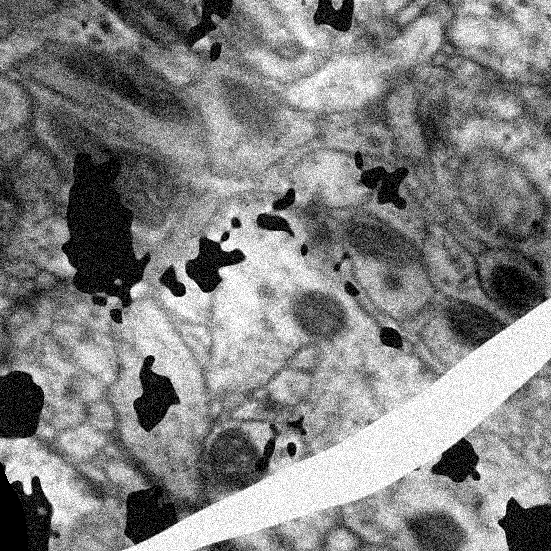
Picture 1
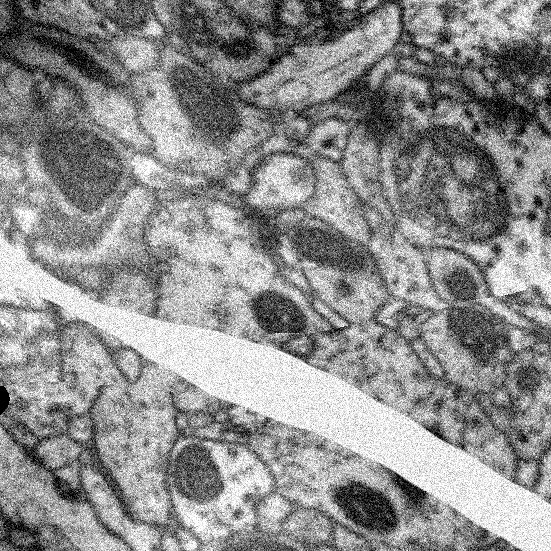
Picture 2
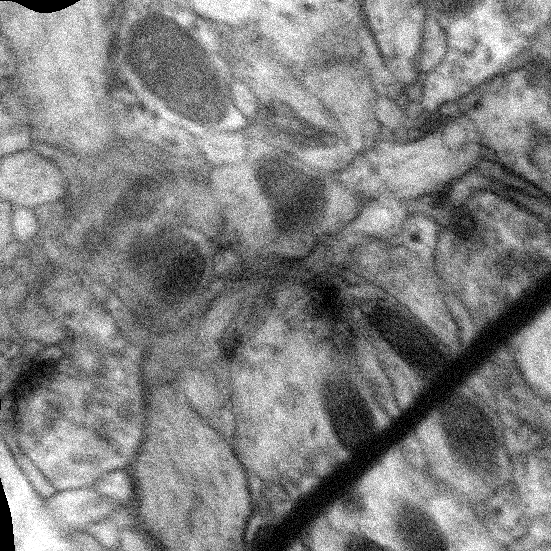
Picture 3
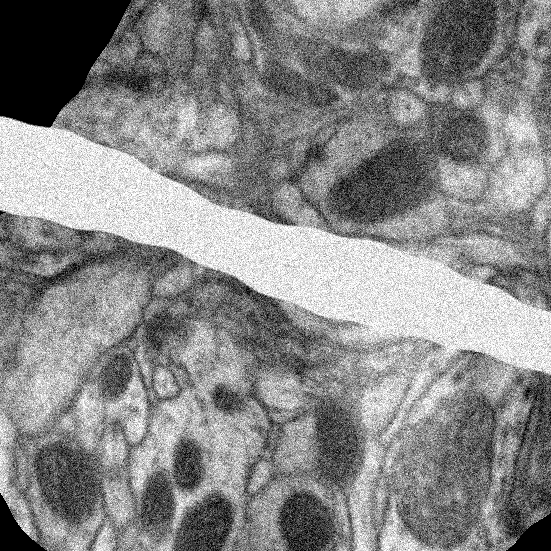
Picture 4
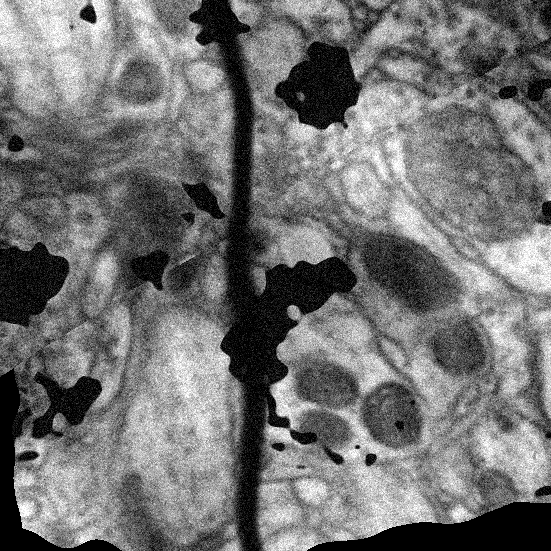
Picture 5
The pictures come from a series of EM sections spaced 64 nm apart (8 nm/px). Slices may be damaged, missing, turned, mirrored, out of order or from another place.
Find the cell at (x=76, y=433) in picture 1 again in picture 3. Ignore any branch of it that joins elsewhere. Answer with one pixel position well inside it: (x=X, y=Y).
(x=75, y=509)

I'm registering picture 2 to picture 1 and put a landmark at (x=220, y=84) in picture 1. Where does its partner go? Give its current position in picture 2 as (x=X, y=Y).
(x=171, y=74)

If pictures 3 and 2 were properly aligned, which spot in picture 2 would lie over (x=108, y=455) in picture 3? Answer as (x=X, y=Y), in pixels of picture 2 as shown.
(x=77, y=401)

